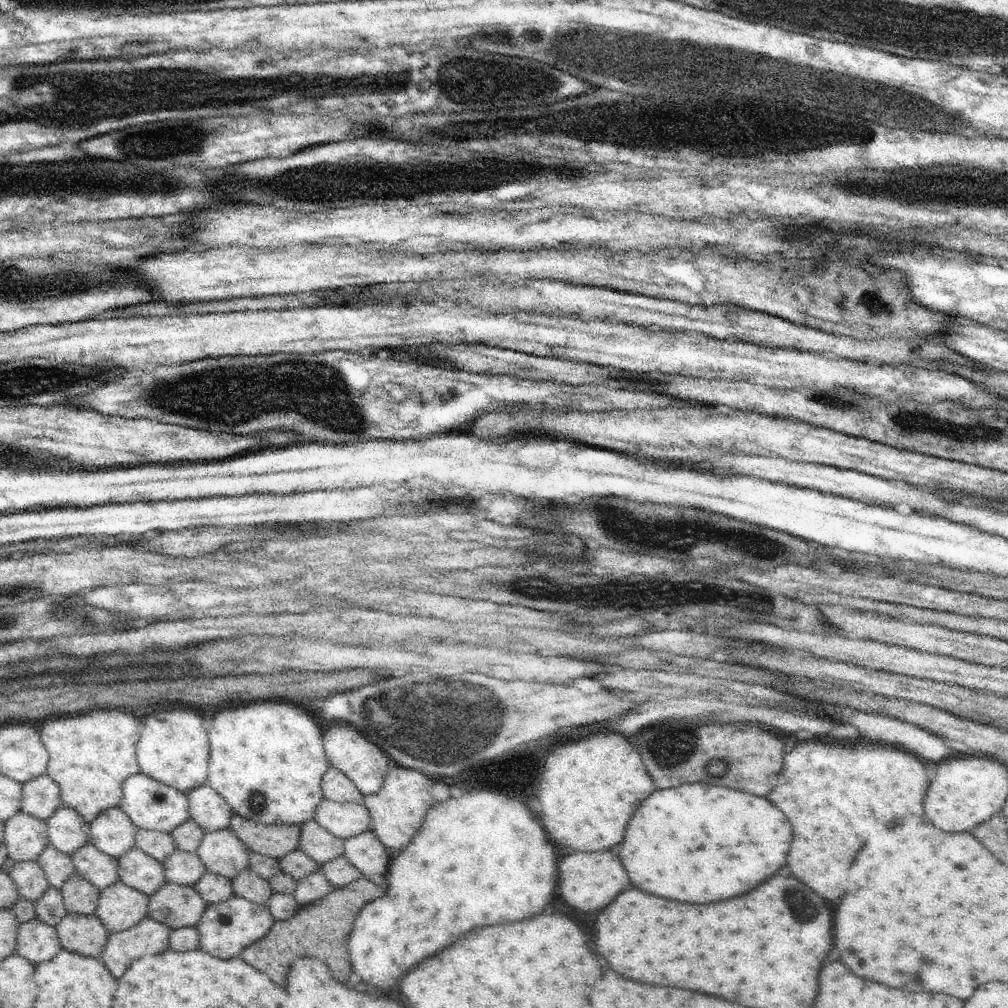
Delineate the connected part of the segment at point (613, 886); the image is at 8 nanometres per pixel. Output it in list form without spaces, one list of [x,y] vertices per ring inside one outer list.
[[[604,850],[604,852],[592,852],[592,854],[588,854],[588,852],[574,852],[574,854],[569,854],[564,856],[564,860],[559,862],[558,864],[558,884],[556,890],[560,892],[560,898],[570,906],[570,908],[574,908],[576,912],[580,912],[580,914],[592,914],[594,912],[596,915],[608,906],[608,904],[612,904],[613,900],[616,900],[616,896],[620,894],[620,892],[624,892],[624,890],[628,890],[628,886],[630,886],[630,880],[628,880],[628,874],[626,874],[626,870],[622,868],[622,862],[620,862],[620,858],[618,858],[618,854],[614,852],[614,850]]]

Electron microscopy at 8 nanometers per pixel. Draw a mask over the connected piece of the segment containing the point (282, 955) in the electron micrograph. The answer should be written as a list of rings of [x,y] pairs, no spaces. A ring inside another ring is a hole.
[[[364,876],[344,888],[335,888],[322,900],[316,900],[308,906],[300,907],[290,920],[275,922],[274,926],[270,928],[270,932],[262,940],[257,940],[248,948],[244,948],[240,957],[246,964],[268,974],[270,980],[278,986],[286,986],[286,976],[288,976],[290,964],[304,956],[308,956],[308,958],[316,956],[322,962],[326,962],[328,966],[342,964],[344,968],[330,968],[334,974],[338,974],[336,976],[338,980],[340,980],[340,976],[350,976],[348,943],[354,920],[356,920],[358,912],[364,908],[364,904],[380,898],[384,894],[384,890],[386,888],[383,887],[382,882],[373,881]]]

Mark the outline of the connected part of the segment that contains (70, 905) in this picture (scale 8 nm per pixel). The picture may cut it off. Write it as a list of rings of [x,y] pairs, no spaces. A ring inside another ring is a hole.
[[[75,873],[61,888],[64,908],[70,914],[92,916],[98,906],[100,890]]]

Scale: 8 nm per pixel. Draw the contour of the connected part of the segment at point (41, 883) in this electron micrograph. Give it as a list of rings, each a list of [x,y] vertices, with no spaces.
[[[37,862],[15,863],[9,875],[16,884],[19,896],[33,903],[42,898],[50,886],[44,870]]]

